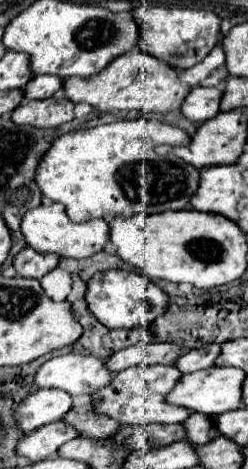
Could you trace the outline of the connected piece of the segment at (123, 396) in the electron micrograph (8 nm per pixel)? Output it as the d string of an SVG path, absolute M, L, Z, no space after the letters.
M153 365L153 367L129 367L113 375L111 383L103 391L89 395L93 411L99 415L115 419L119 425L151 425L151 423L183 423L191 411L183 407L169 407L165 395L181 379L181 373L173 365Z

